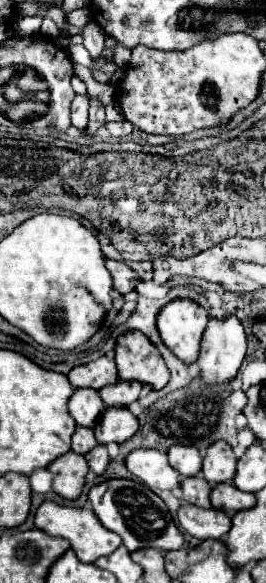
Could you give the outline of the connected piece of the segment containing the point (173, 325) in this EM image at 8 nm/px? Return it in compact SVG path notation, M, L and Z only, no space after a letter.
M174 299L158 315L158 331L164 345L182 361L194 363L208 323L208 311L190 299Z

